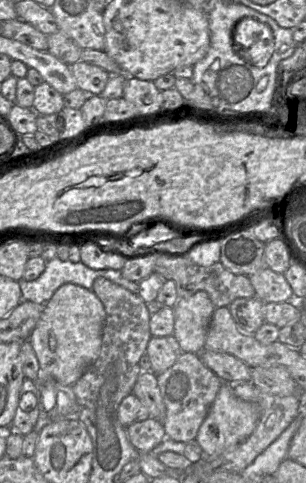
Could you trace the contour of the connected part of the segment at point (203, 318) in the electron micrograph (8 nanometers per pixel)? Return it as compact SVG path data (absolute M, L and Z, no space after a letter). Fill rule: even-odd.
M205 291L179 298L173 306L174 332L183 352L201 353L215 307Z

